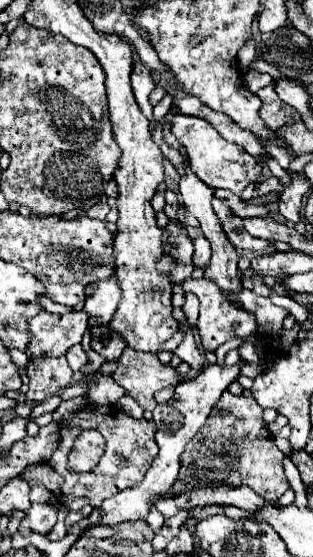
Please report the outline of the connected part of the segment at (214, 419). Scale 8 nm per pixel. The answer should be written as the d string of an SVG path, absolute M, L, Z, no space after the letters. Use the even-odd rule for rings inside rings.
M224 391L206 425L198 431L194 443L186 447L178 479L188 483L186 491L194 487L248 485L266 501L278 501L284 491L290 489L282 459L284 453L276 447L274 437L262 419L262 407L258 407L254 397L236 397L230 391Z

